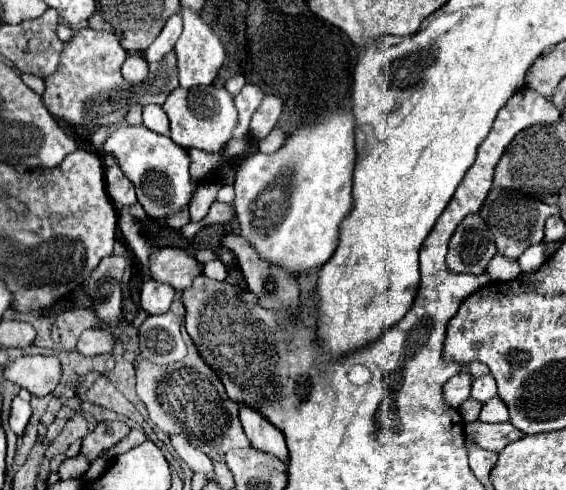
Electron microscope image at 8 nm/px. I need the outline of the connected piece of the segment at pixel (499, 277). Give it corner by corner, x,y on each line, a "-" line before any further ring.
495,254
485,268
485,274
493,282
509,282
509,280
515,280
521,274
521,268
519,268
517,260
509,260
503,254

